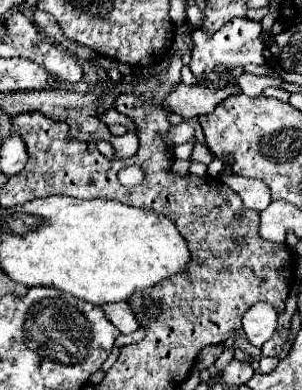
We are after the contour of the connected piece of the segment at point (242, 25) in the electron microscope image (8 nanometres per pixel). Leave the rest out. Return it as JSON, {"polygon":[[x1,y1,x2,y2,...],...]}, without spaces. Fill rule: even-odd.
{"polygon":[[233,18,231,22,227,22,227,26,223,26,219,32,209,34,203,28,193,30,191,34,193,40,193,50,191,50,191,72,197,76,199,82,205,80,205,74,213,72,215,66,217,68,227,68,233,70,237,66,247,66,247,64,265,64,265,42,263,42,263,28,261,22,257,20,249,20,249,18]]}

